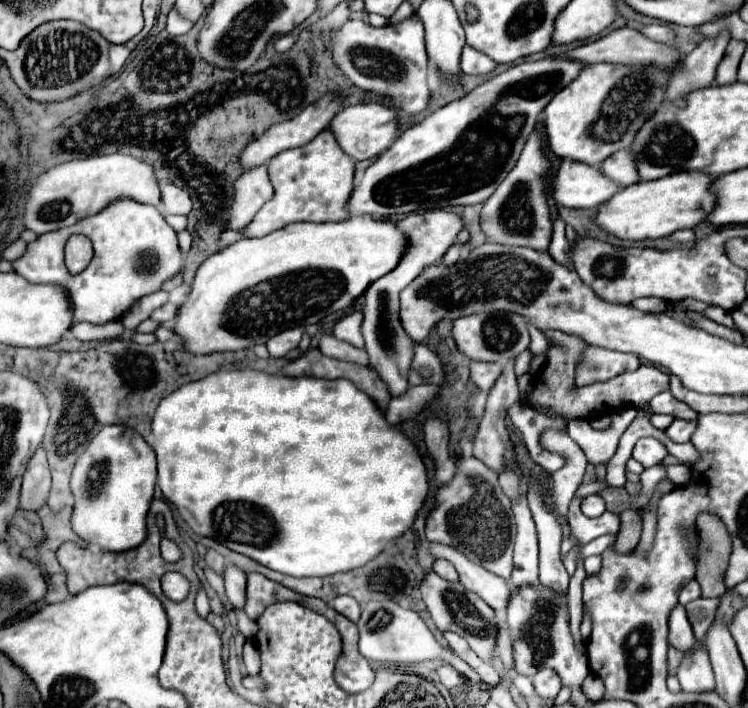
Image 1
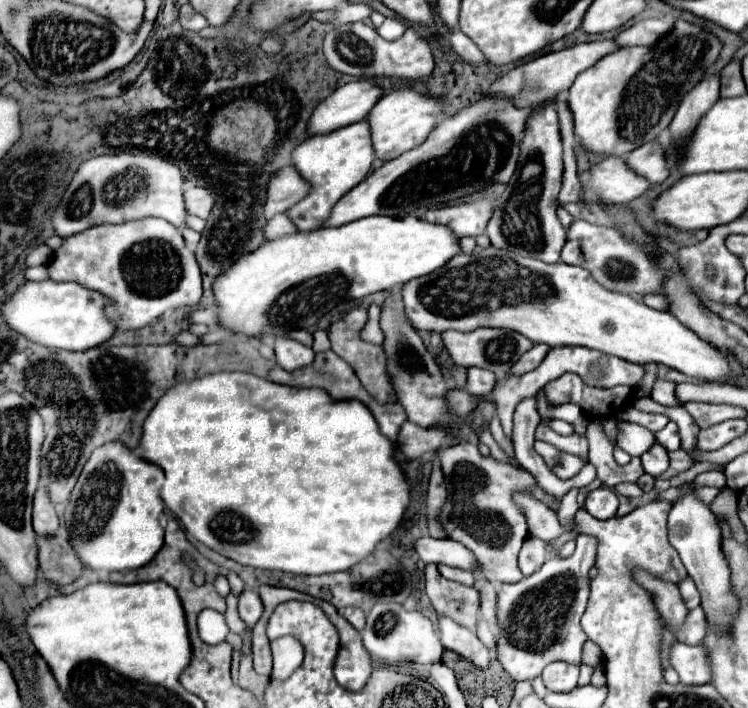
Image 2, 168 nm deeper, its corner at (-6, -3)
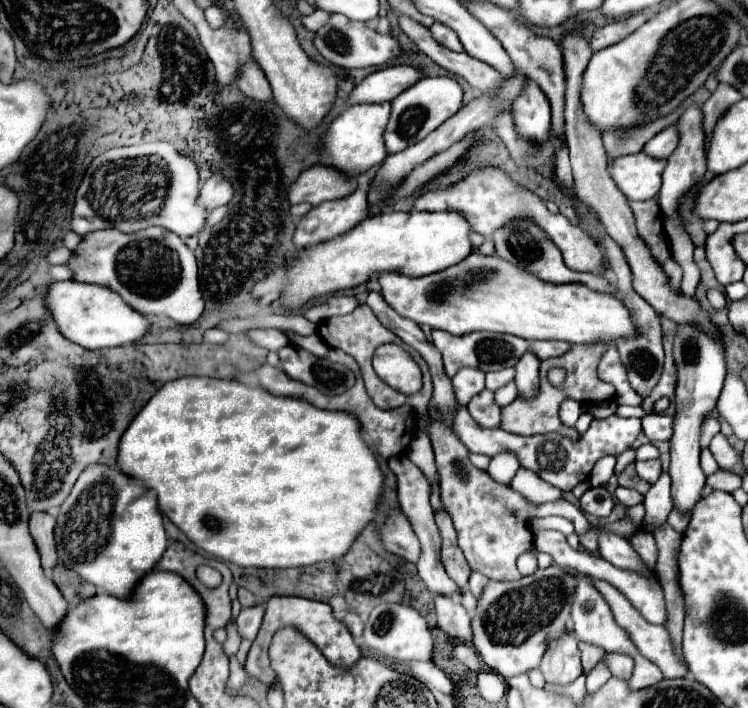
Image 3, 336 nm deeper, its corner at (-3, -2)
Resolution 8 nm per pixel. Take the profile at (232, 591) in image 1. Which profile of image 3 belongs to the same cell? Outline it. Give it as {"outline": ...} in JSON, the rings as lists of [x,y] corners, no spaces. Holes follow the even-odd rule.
{"outline":[[[257,605],[257,607],[249,607],[249,609],[241,609],[239,617],[237,617],[237,631],[243,639],[253,641],[257,637],[257,631],[261,627],[261,619],[263,619],[265,607]]]}

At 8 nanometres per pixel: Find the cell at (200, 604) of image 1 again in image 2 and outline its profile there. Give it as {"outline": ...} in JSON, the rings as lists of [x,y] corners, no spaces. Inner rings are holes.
{"outline":[[[210,608],[202,610],[198,614],[198,634],[206,644],[222,642],[228,634],[228,626],[226,626],[224,616],[216,610],[210,610]]]}

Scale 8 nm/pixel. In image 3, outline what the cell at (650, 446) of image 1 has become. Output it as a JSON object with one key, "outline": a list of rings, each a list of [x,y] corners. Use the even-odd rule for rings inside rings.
{"outline":[[[653,459],[653,461],[637,461],[637,475],[647,481],[647,483],[655,483],[661,475],[661,461],[659,459]]]}

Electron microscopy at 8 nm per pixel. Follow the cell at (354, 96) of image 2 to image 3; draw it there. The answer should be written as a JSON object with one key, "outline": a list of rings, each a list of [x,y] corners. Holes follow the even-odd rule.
{"outline":[[[393,65],[371,73],[351,93],[349,105],[371,101],[393,101],[395,95],[409,89],[423,77],[423,69],[413,65]]]}

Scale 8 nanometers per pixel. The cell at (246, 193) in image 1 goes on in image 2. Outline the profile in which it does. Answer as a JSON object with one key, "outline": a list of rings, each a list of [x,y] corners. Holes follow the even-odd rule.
{"outline":[[[292,166],[280,168],[268,182],[266,188],[266,204],[264,204],[264,218],[270,220],[272,216],[286,212],[286,208],[294,206],[302,196],[308,192],[308,184],[298,178],[298,172]]]}

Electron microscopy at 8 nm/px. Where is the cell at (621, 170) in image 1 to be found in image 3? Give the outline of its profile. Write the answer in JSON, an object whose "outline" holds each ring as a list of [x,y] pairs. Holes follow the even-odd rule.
{"outline":[[[669,125],[659,135],[655,135],[643,151],[647,155],[655,155],[655,159],[667,159],[677,147],[677,143],[679,143],[679,131],[675,125]]]}

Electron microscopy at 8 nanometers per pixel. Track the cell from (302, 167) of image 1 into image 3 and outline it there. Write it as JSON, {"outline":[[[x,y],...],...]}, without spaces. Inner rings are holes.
{"outline":[[[391,101],[359,103],[353,107],[347,107],[339,117],[333,119],[327,133],[321,139],[321,145],[323,145],[321,163],[333,165],[351,177],[367,171],[373,165],[379,165],[387,157],[383,133],[389,123],[389,115],[391,115]]]}

